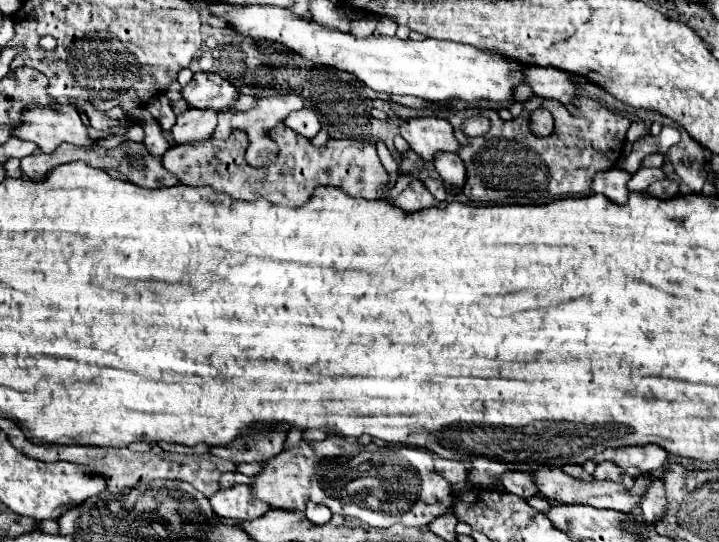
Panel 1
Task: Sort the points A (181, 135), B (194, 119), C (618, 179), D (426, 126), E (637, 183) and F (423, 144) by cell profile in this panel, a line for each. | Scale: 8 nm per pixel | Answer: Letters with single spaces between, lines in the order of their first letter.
A B
C
D F
E

